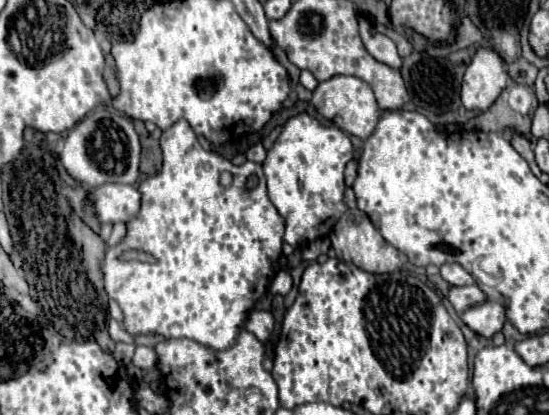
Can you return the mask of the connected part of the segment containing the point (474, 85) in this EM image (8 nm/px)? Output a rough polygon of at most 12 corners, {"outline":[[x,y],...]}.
{"outline":[[478,49],[462,105],[486,111],[508,83],[502,57]]}

